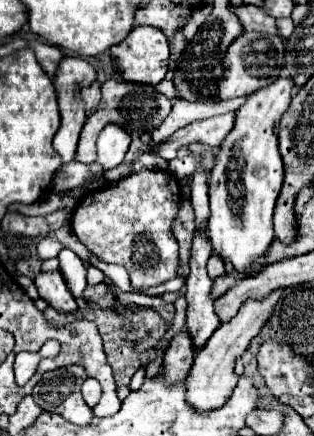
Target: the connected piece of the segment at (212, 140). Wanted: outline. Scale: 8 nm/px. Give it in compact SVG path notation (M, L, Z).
M235 112L197 120L187 124L185 128L179 128L165 144L155 148L153 152L161 154L161 158L165 160L173 160L177 148L189 146L189 142L205 142L207 146L217 148L225 140L225 136L233 130L233 126L235 126Z

